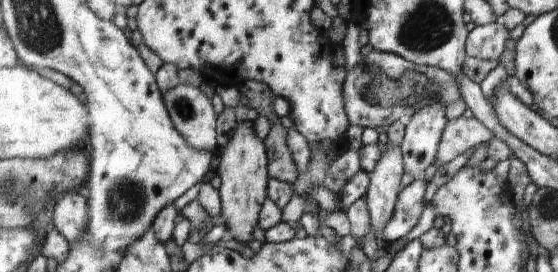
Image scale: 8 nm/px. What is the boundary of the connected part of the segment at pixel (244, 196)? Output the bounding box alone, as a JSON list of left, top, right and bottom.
[217,121,271,245]

